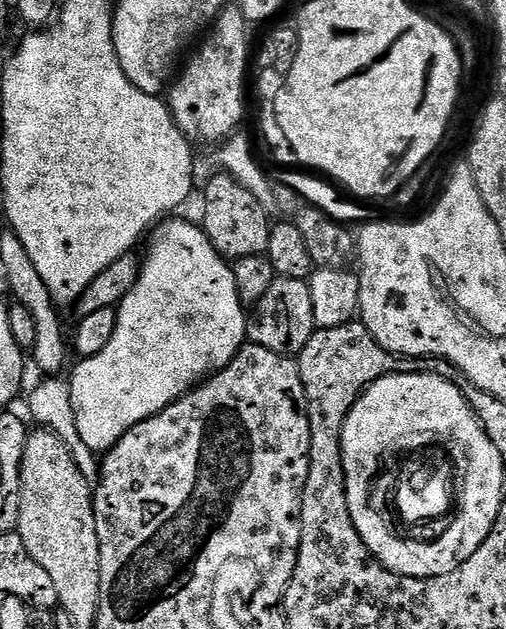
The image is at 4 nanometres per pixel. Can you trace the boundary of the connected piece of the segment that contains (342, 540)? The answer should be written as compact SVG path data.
M359 321L318 328L302 349L301 354L297 356L296 363L301 373L303 391L306 393L307 416L310 423L310 473L306 478L302 495L301 517L299 518L301 545L298 546L297 563L303 563L303 551L311 551L311 555L319 555L319 551L323 551L323 555L371 555L371 551L361 541L352 523L344 483L343 459L340 457L340 433L343 431L349 409L359 399L364 388L383 376L401 372L431 372L457 385L462 382L462 375L452 364L443 359L415 360L391 355L383 347L377 345L376 339Z

